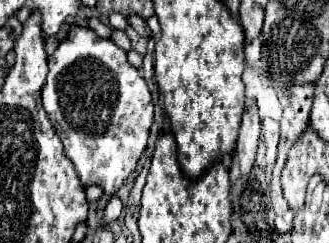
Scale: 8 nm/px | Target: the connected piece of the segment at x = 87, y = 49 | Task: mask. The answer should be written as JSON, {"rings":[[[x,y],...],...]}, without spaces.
{"rings":[[[71,24],[67,32],[69,32],[67,38],[61,40],[59,48],[57,48],[55,54],[49,58],[49,74],[47,74],[47,80],[45,80],[43,90],[41,90],[41,96],[43,96],[43,108],[45,108],[49,120],[51,120],[53,126],[55,126],[55,130],[57,130],[57,134],[59,134],[63,146],[65,146],[65,156],[73,162],[73,168],[75,168],[75,172],[77,172],[81,184],[83,184],[85,188],[95,184],[95,186],[99,186],[107,196],[113,196],[113,194],[125,184],[125,180],[129,178],[129,174],[135,170],[137,160],[139,160],[139,156],[143,154],[145,146],[147,146],[149,128],[151,128],[151,124],[153,124],[153,98],[151,98],[151,92],[149,92],[147,82],[143,80],[141,72],[139,72],[137,68],[133,68],[133,66],[127,62],[127,54],[125,54],[121,48],[117,48],[111,40],[99,38],[91,28],[83,28],[83,26],[77,26],[77,24]]]}

